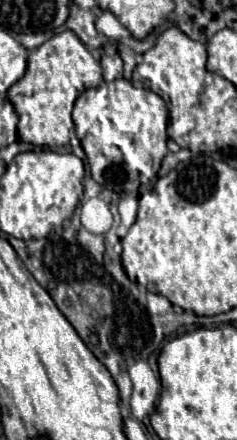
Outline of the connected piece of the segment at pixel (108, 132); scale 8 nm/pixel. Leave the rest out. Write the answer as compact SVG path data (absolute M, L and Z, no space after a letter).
M125 78L103 82L79 94L73 122L97 184L123 194L137 192L141 184L156 178L161 160L167 154L167 108L161 96L135 88Z

